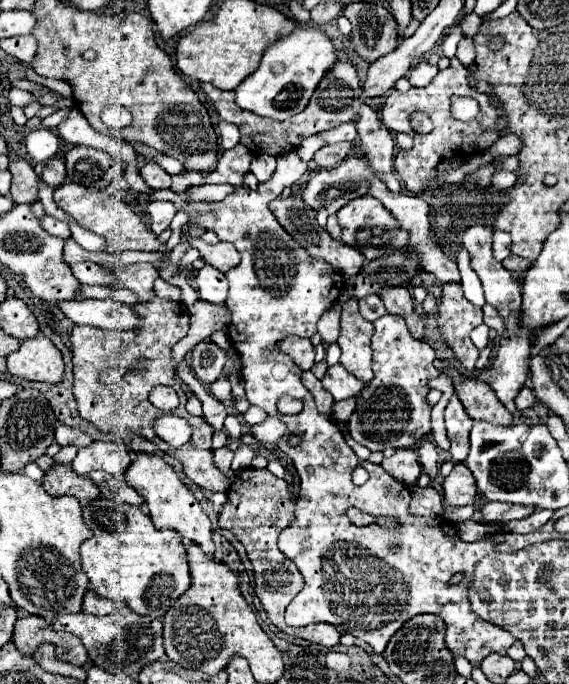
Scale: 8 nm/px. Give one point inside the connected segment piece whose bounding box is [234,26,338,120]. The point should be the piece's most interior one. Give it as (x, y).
(290, 71)

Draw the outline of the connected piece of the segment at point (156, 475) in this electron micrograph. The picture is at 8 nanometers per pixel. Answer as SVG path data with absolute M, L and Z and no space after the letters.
M136 452L136 454L132 454L132 466L126 472L126 480L148 504L150 518L156 528L174 528L176 532L180 532L180 536L184 540L200 544L208 556L214 554L214 542L210 538L210 534L212 534L210 518L206 516L200 502L194 498L190 488L178 478L178 474L174 472L174 468L170 464L166 464L158 454Z

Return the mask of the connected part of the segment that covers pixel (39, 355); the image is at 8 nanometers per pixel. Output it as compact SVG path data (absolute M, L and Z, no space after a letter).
M34 336L26 338L20 348L8 356L8 372L24 380L56 384L64 374L64 360L46 336Z

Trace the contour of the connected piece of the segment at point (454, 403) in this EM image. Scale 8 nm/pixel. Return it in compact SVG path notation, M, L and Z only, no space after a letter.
M452 396L446 410L444 410L444 420L446 420L446 430L448 430L448 438L450 438L450 454L454 462L464 462L464 458L468 456L468 434L472 428L472 418L468 418L468 414L464 414L464 408L460 406L458 398Z

